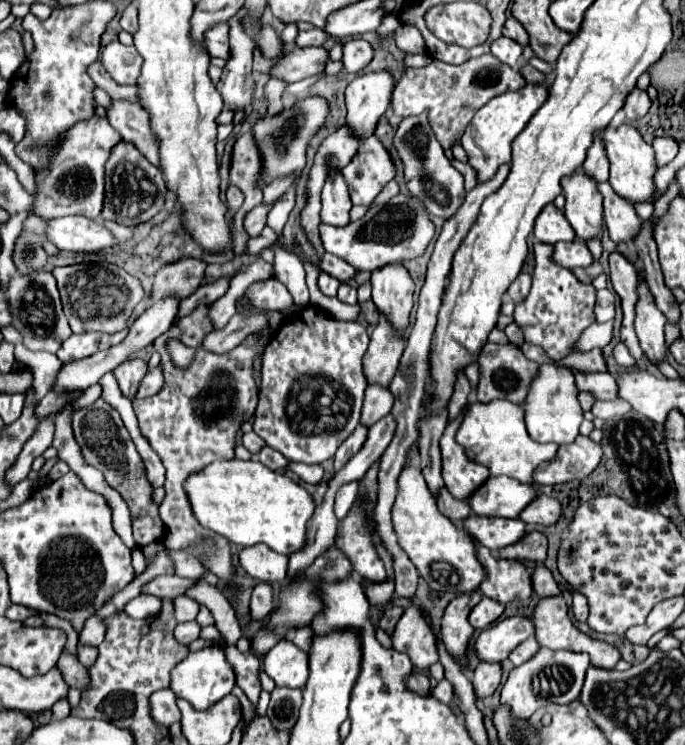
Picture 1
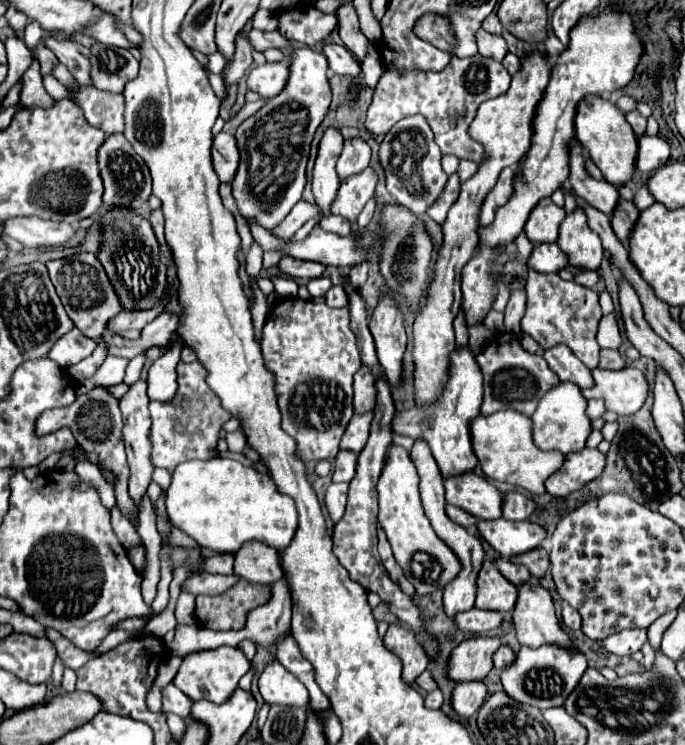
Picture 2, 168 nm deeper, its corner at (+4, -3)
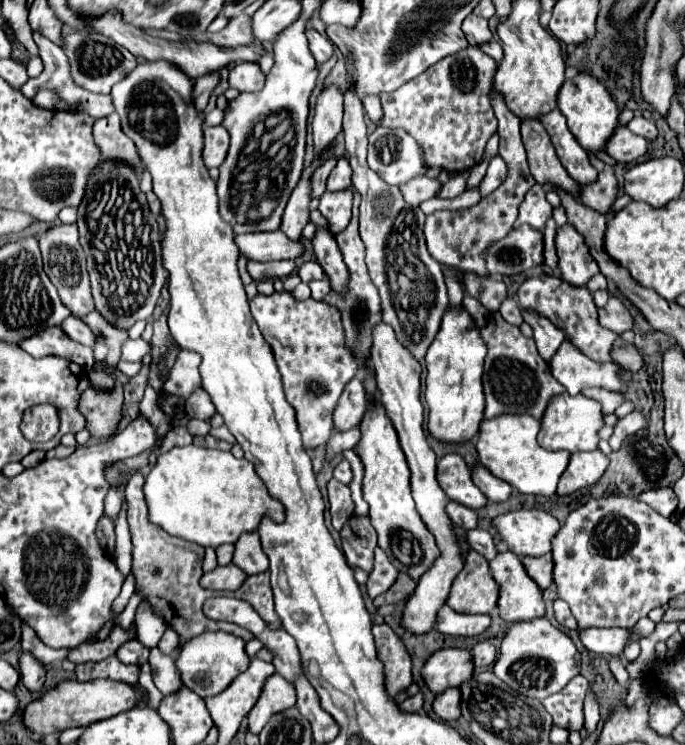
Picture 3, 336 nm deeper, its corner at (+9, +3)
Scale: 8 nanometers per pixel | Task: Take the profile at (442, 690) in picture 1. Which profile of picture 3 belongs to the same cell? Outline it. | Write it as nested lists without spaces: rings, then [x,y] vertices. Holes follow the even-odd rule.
[[[419,692],[419,694],[415,694],[415,696],[409,696],[403,704],[401,704],[401,708],[405,710],[405,712],[421,712],[423,710],[423,694]]]

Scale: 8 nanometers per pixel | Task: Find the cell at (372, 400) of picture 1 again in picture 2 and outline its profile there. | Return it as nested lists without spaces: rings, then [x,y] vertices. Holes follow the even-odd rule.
[[[372,412],[366,416],[352,416],[352,420],[348,422],[346,432],[340,440],[340,450],[350,450],[354,454],[360,454],[368,440],[370,420],[372,420]]]

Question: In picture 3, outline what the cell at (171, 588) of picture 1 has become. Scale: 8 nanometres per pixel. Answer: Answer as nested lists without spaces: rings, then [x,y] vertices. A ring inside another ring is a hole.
[[[227,564],[227,566],[217,566],[215,570],[203,574],[201,586],[209,590],[237,590],[245,578],[247,574],[241,568],[237,568],[235,564]]]

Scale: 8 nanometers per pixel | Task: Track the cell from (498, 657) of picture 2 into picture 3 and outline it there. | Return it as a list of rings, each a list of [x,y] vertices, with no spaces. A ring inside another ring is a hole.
[[[479,642],[471,648],[471,656],[473,656],[473,662],[477,668],[487,668],[495,662],[497,658],[497,648],[491,644],[491,642]]]

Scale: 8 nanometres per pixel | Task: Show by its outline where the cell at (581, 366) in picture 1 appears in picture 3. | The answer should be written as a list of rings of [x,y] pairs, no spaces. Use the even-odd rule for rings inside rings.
[[[617,338],[617,342],[613,344],[613,360],[615,364],[619,364],[625,370],[641,370],[643,366],[643,356],[637,352],[637,348],[633,344],[627,344],[623,338]]]

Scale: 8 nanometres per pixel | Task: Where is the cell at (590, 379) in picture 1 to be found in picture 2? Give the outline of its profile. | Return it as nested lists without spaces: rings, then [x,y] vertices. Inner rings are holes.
[[[556,344],[544,352],[544,360],[550,364],[550,370],[558,374],[562,382],[574,382],[580,388],[590,388],[594,382],[590,370],[572,354],[566,344]]]

